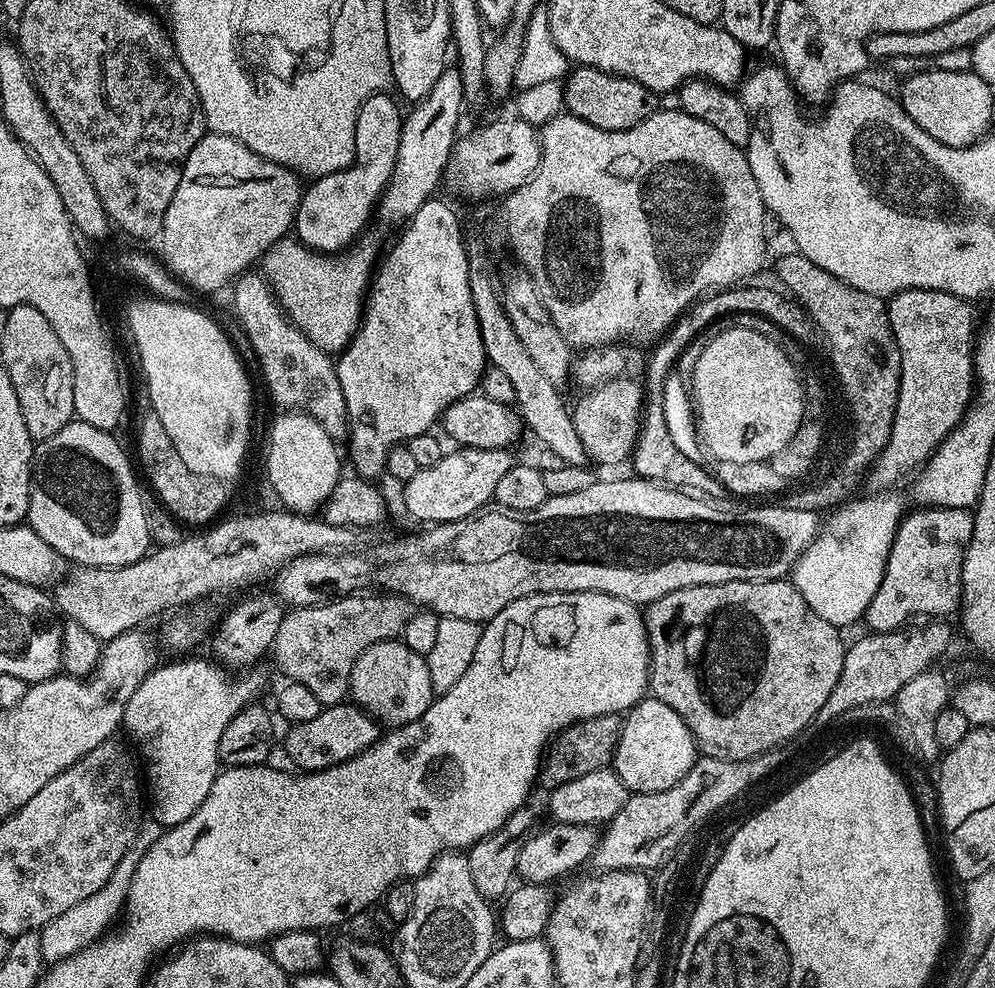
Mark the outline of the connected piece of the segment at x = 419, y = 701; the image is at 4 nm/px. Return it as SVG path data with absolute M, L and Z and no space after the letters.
M400 638L383 640L370 645L352 664L348 686L351 699L356 707L364 709L373 720L389 729L396 728L399 724L406 722L414 722L414 718L422 718L422 714L426 714L426 710L434 699L427 659L414 654L414 650L410 650L410 646L406 646L403 639Z

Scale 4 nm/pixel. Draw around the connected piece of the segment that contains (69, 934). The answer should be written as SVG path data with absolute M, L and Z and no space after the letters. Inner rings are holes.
M151 818L145 819L140 825L134 842L128 845L126 854L122 854L122 862L118 862L118 866L114 866L114 874L106 878L106 886L90 894L90 898L82 898L82 902L70 906L70 910L58 914L58 918L54 918L44 928L39 929L45 961L55 962L70 958L75 952L80 952L93 941L99 940L113 927L112 919L115 916L117 919L121 915L124 902L128 899L128 890L134 878L134 870L138 870L138 862L142 862L142 854L146 854L146 850L154 846L154 842L158 842L161 831L159 822Z

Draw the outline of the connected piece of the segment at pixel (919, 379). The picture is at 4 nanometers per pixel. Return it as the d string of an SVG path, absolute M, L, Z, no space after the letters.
M911 288L896 293L887 301L887 305L890 326L894 330L894 338L900 351L900 393L888 444L867 473L866 480L872 484L880 484L876 486L881 489L892 490L900 486L896 484L902 483L904 479L907 481L913 473L923 469L936 447L958 427L968 405L972 403L974 385L977 383L974 349L978 320L976 324L976 312L972 309L975 307L969 301L954 294L946 294L942 290Z

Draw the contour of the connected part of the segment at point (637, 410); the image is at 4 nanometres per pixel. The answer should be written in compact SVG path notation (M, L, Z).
M617 378L597 388L585 391L584 397L571 409L574 430L582 438L589 461L596 464L620 464L632 455L632 447L640 433L642 413L645 411L644 392L636 380Z

